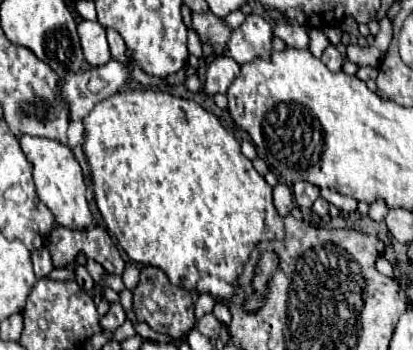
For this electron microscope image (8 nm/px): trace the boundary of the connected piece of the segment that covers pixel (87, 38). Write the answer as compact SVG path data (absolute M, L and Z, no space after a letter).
M81 21L77 25L77 33L79 33L79 39L81 39L83 55L85 55L89 65L101 67L111 59L109 43L107 43L103 25L99 25L97 21Z

